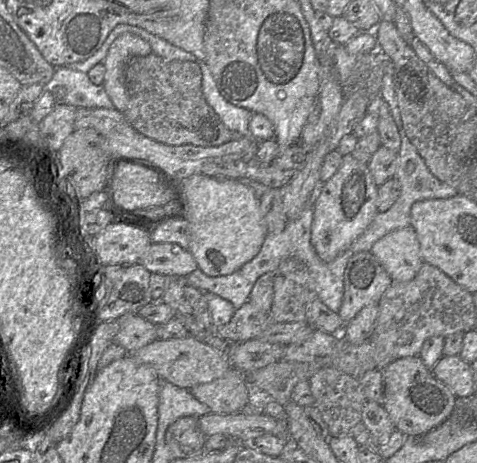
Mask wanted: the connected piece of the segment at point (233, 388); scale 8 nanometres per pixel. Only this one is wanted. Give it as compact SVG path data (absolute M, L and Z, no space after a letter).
M231 367L226 374L209 383L198 384L189 389L212 413L233 414L249 405L247 382L243 372Z

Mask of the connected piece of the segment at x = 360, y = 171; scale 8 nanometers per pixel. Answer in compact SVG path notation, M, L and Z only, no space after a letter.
M351 154L343 156L337 172L319 185L313 199L311 242L321 260L334 260L366 229L378 212L376 199L377 186L367 163L359 162Z

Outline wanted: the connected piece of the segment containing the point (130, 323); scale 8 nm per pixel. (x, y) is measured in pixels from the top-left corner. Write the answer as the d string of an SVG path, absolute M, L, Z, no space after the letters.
M125 313L117 320L119 332L114 342L123 346L127 352L135 352L156 340L156 326L138 313Z

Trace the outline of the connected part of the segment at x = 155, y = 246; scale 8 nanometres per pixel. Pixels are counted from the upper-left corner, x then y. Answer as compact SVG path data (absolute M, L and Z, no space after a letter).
M151 243L140 261L151 273L188 277L197 266L189 249L175 243Z

